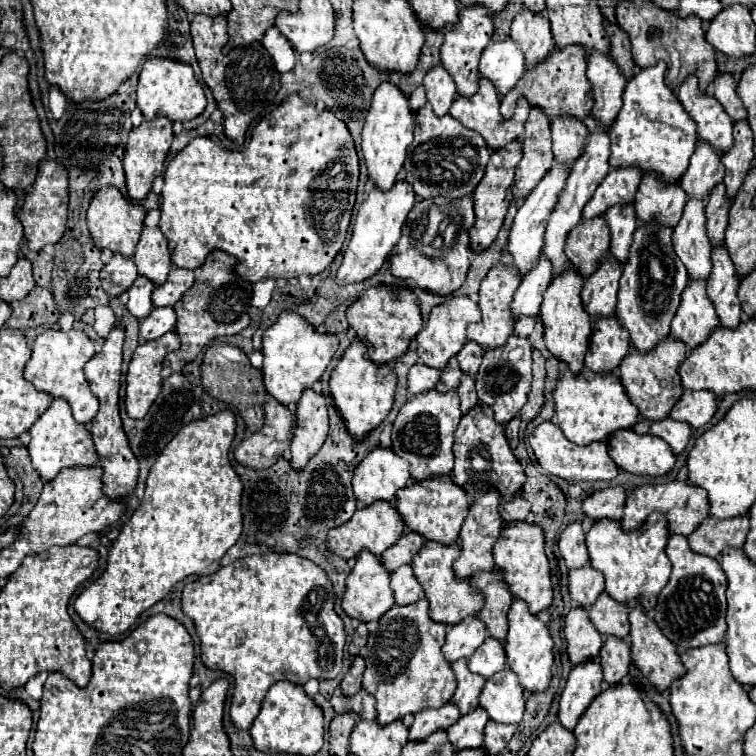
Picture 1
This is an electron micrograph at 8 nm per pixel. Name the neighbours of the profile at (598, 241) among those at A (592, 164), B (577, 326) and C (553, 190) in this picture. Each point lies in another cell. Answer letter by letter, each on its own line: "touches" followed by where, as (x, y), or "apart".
A: touches (565, 241)
B: touches (576, 269)
C: apart

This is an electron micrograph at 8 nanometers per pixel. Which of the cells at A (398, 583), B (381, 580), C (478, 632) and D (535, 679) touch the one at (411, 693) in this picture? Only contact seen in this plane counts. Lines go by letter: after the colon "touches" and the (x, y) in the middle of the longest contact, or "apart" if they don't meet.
A: touches (410, 603)
B: touches (385, 611)
C: touches (443, 645)
D: apart

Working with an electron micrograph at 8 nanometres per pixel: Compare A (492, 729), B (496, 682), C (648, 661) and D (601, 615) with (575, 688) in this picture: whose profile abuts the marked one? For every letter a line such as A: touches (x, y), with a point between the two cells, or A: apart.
A: apart
B: apart
C: apart
D: apart

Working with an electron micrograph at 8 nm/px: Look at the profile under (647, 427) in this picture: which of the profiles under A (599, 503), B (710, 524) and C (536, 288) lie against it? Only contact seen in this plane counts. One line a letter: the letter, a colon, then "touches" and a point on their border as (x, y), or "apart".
A: apart
B: apart
C: apart

